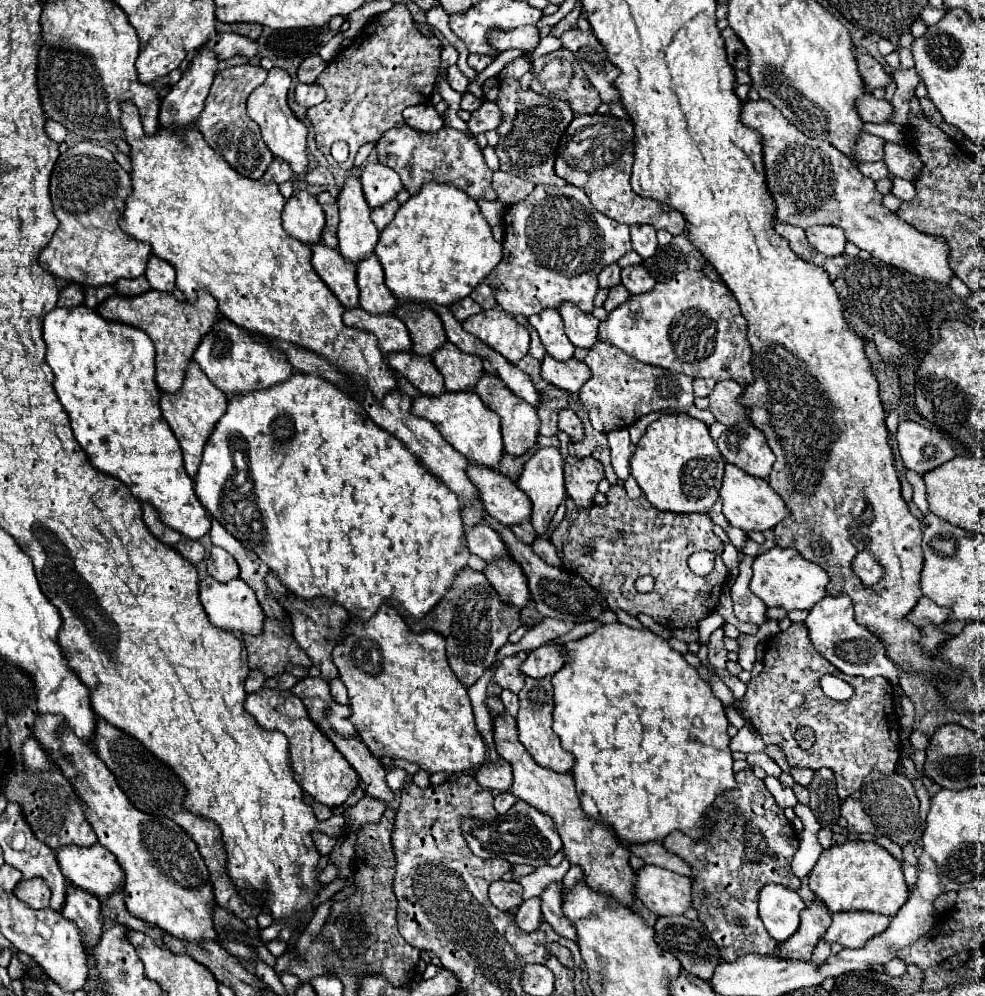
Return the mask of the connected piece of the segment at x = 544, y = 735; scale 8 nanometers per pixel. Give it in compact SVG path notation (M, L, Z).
M551 676L545 678L527 678L523 690L517 694L521 708L517 714L517 730L519 730L519 740L527 748L527 752L535 758L539 766L551 768L555 772L569 772L573 766L573 756L561 748L559 736L553 732L553 684Z

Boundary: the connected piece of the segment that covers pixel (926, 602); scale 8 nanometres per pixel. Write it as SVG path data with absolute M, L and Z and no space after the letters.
M923 596L923 598L917 602L917 606L907 614L907 620L909 620L913 626L923 628L923 626L927 626L927 624L941 624L941 622L947 620L947 616L949 616L949 610L947 610L947 608L941 608L941 606L937 606L933 600L929 600L929 598Z

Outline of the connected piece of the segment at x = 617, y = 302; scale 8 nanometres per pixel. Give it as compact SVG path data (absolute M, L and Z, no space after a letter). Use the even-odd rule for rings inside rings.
M623 284L613 286L613 288L609 290L609 296L607 296L607 300L605 300L603 308L605 308L607 312L611 312L611 310L615 310L617 306L621 306L629 296L631 296L631 294L629 294L629 290L627 290Z

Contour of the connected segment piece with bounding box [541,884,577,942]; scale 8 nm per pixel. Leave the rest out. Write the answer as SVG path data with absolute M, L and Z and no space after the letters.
M551 884L543 894L541 894L541 912L543 918L553 926L553 930L573 942L577 942L577 930L571 926L569 918L563 914L563 886L561 884Z

